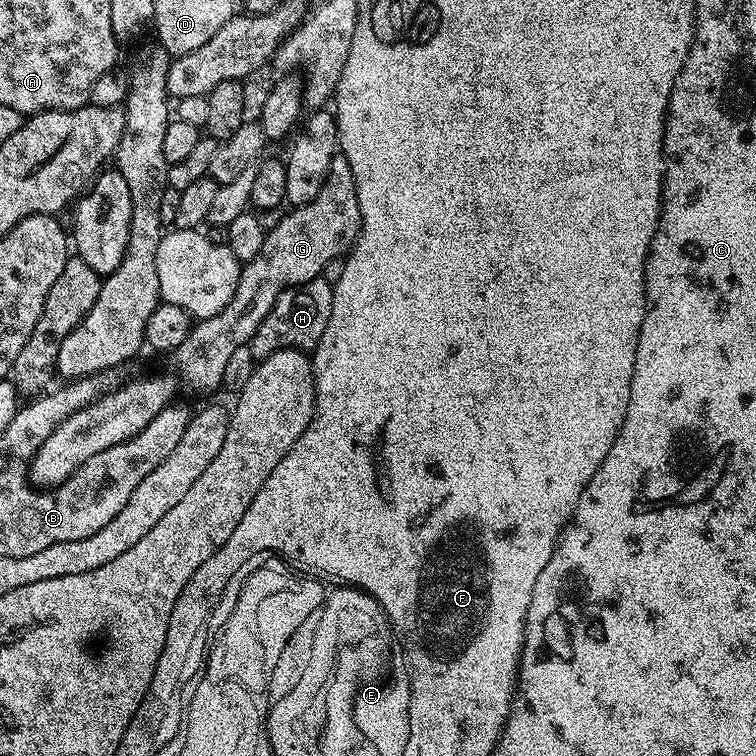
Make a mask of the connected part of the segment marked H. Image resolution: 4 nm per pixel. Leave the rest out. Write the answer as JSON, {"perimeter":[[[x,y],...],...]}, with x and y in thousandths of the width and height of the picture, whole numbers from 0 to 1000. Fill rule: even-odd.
{"perimeter":[[[429,368],[380,381],[373,389],[368,389],[357,415],[347,421],[347,431],[336,437],[333,451],[327,455],[328,462],[333,464],[333,472],[343,479],[374,460],[417,462],[431,437],[431,426],[437,426],[438,409],[439,376],[429,372]]]}

